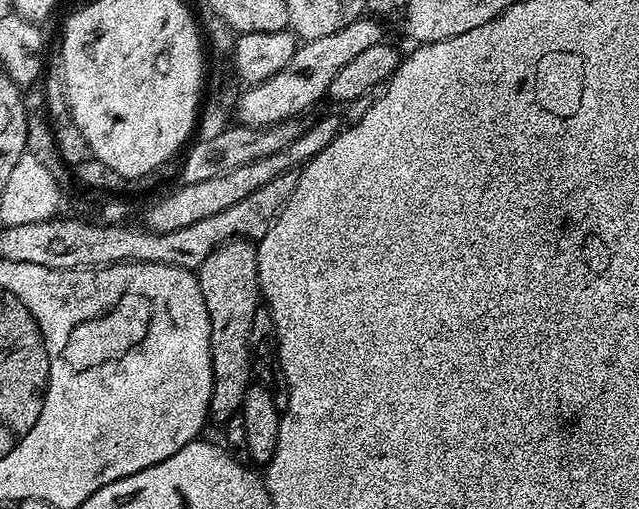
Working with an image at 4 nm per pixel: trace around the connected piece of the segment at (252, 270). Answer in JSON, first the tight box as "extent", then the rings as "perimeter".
{"extent":[196,238,260,426],"perimeter":[[[245,238],[227,240],[196,270],[200,294],[208,310],[210,353],[212,354],[212,398],[210,420],[225,426],[242,411],[244,394],[252,383],[250,335],[252,318],[260,306],[258,291],[258,249]]]}

